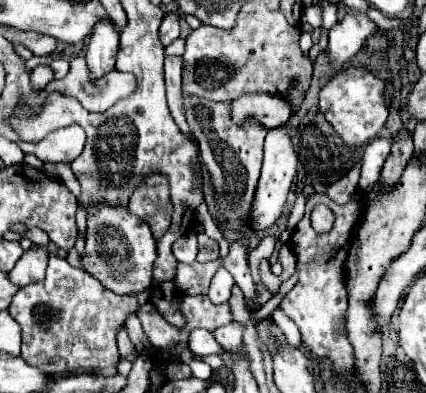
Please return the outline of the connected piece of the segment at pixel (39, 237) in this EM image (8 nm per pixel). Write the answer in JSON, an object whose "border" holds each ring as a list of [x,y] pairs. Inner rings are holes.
{"border":[[[29,228],[29,230],[25,230],[25,232],[21,232],[23,236],[27,236],[35,246],[39,246],[39,248],[47,248],[49,246],[49,236],[43,232],[43,230],[39,230],[39,228]]]}

